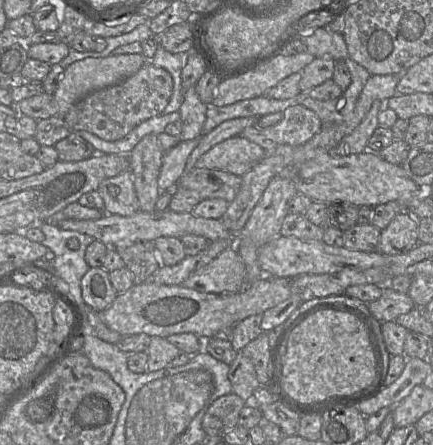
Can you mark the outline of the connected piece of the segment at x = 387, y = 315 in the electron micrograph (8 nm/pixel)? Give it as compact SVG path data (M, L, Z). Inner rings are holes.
M382 285L382 295L379 299L368 304L373 318L379 322L395 321L395 319L408 313L415 306L408 293L400 293L387 285Z

